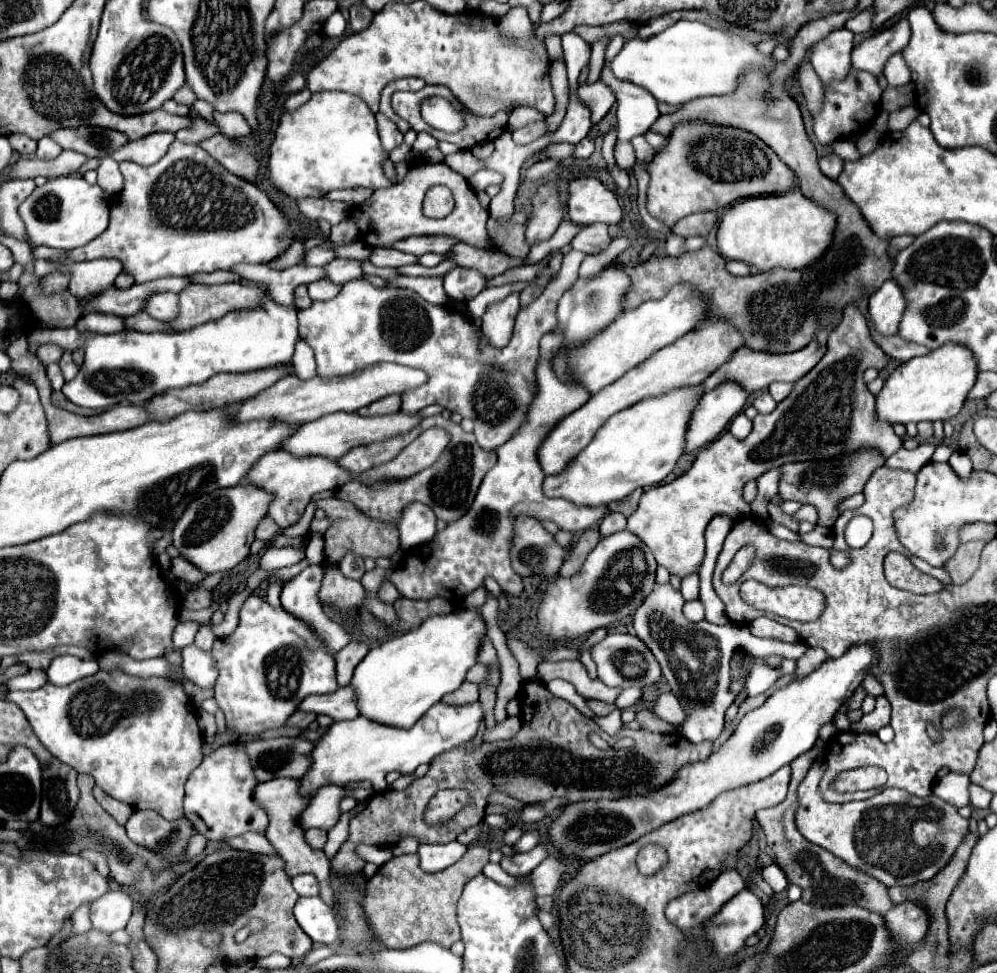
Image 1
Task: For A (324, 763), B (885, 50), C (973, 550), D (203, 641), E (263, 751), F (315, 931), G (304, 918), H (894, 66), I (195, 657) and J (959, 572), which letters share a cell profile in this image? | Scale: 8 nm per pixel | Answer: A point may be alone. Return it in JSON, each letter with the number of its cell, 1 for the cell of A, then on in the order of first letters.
{"A":1,"B":2,"C":3,"D":4,"E":5,"F":6,"G":6,"H":7,"I":8,"J":3}

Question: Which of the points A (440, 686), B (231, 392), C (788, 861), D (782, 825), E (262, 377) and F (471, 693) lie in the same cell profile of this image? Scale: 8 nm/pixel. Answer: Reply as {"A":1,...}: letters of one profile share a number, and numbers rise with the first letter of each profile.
{"A":1,"B":2,"C":3,"D":3,"E":2,"F":4}

